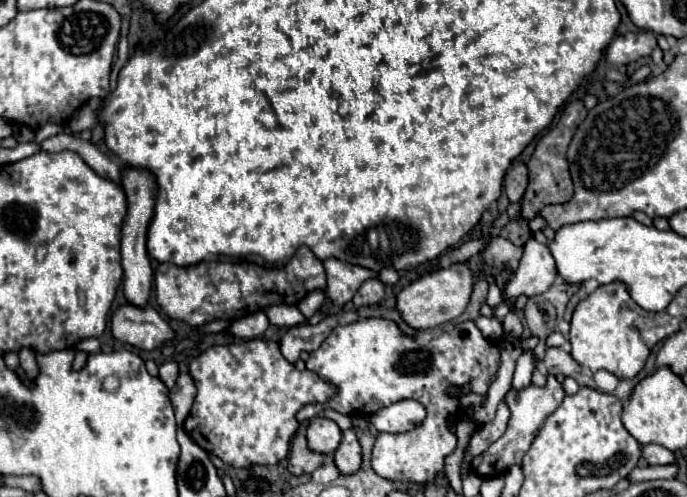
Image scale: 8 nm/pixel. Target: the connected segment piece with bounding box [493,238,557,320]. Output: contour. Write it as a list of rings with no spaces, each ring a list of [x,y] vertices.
[[[529,238],[525,242],[517,270],[509,276],[509,280],[501,288],[503,302],[493,308],[493,318],[503,320],[509,314],[513,300],[517,300],[521,294],[529,298],[543,294],[555,282],[555,278],[557,268],[547,244],[539,244],[537,240]]]

